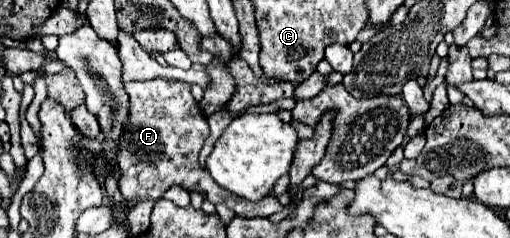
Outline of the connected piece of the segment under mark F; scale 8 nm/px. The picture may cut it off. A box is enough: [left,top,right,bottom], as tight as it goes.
[118,79,282,217]

